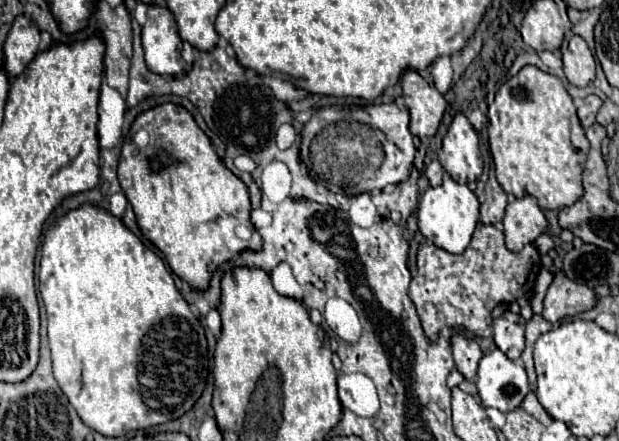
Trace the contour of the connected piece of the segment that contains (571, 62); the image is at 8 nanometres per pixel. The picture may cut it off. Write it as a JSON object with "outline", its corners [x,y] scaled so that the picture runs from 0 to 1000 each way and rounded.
{"outline":[[[927,79],[918,98],[918,111],[908,120],[911,138],[911,166],[921,193],[927,197],[947,197],[960,184],[960,129],[947,102],[947,93],[934,79]]]}

